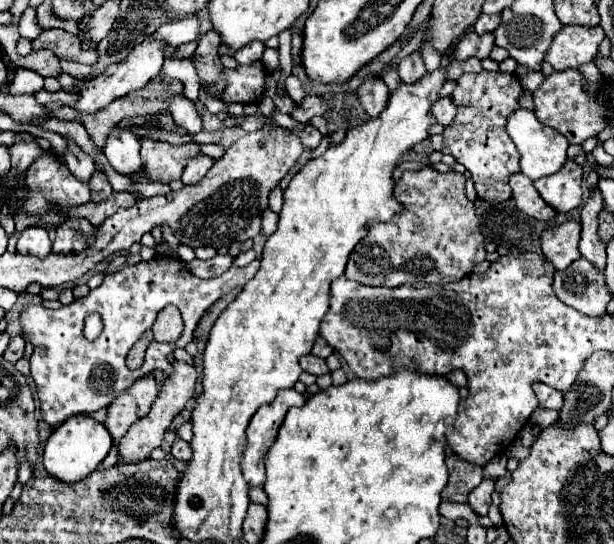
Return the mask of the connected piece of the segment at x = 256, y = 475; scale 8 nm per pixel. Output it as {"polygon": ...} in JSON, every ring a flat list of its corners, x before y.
{"polygon":[[294,388,278,392,272,404,266,404,258,408,258,412,252,416,248,430,246,430,246,452,242,460,242,472,246,482,254,488,264,488,266,476,264,476,264,458,266,450,274,444,274,438,280,430,280,424,284,422,284,416,290,406,302,406,304,396,298,394]]}

